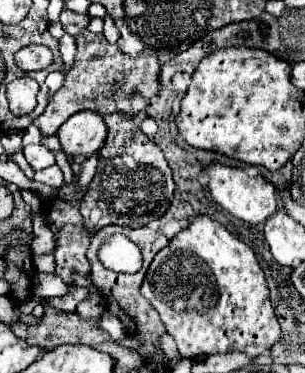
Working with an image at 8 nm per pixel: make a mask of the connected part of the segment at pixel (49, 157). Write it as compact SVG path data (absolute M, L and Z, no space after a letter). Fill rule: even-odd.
M26 145L26 147L22 149L22 153L24 153L26 161L30 163L30 167L32 167L34 171L46 169L46 167L50 167L52 163L56 163L54 153L52 153L48 147L44 147L44 145Z

